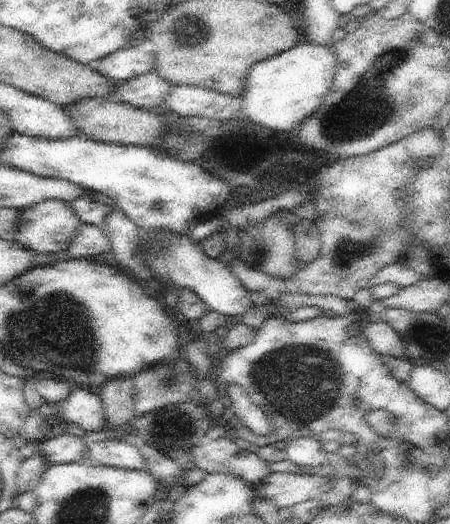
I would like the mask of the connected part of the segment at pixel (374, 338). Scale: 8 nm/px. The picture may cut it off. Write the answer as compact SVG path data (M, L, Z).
M366 322L363 334L375 352L388 357L401 358L405 345L397 331L387 322Z

